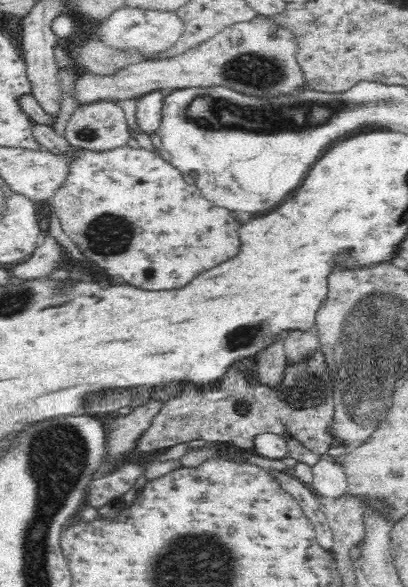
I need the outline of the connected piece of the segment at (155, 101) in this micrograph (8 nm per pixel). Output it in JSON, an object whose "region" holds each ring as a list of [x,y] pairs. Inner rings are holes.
{"region":[[[152,89],[137,99],[138,124],[143,133],[157,132],[163,117],[164,102],[173,89]]]}

